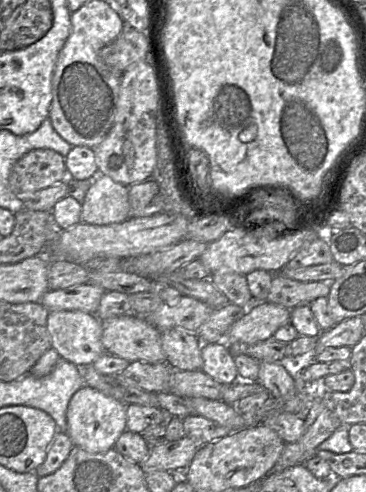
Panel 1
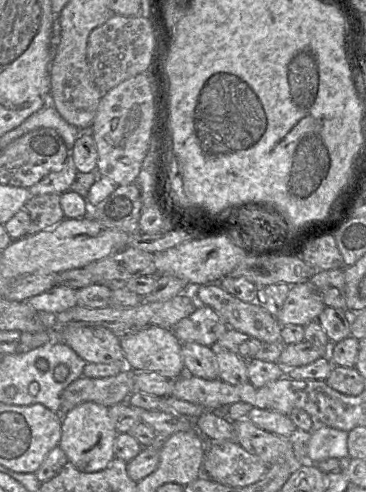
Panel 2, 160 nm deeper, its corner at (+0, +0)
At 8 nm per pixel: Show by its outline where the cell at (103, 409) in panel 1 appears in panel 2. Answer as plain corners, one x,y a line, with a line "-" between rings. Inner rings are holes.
94,402
82,403
62,415
59,447
67,460
81,472
92,473
105,469
115,458
114,443
118,434
105,406

